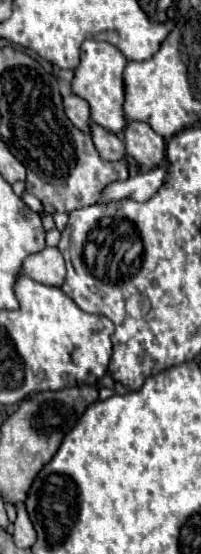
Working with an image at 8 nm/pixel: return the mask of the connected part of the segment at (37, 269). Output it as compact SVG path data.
M44 247L42 251L28 255L24 259L22 269L28 277L44 285L60 287L64 283L64 273L66 273L64 257L56 247Z

